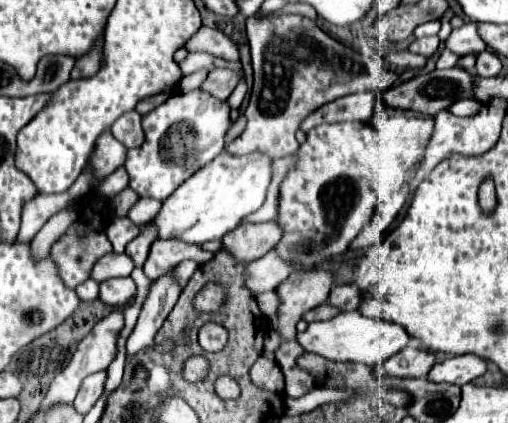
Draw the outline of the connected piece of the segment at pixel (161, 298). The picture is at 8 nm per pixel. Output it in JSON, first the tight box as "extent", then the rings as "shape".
{"extent":[127,269,181,355],"shape":[[[169,269],[163,277],[159,277],[157,281],[151,283],[149,293],[143,301],[135,331],[131,333],[131,337],[127,341],[127,355],[133,355],[145,347],[155,345],[153,337],[159,331],[159,327],[163,325],[167,313],[175,307],[179,293],[181,293],[181,287],[177,285],[177,279],[173,273],[175,273],[175,269]]]}

